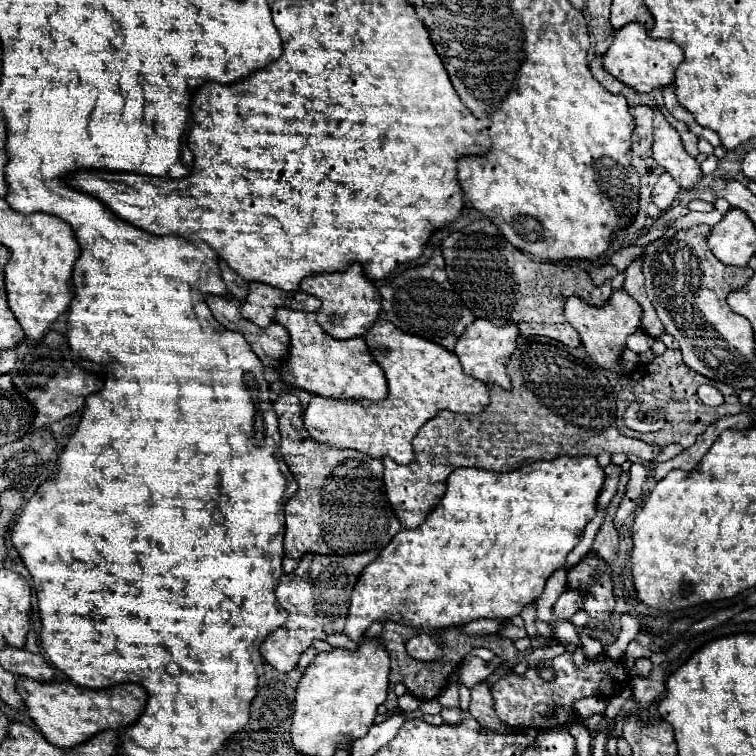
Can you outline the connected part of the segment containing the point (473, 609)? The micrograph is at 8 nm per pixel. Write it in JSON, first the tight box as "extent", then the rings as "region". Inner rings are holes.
{"extent":[344,456,606,662],"region":[[[560,456],[556,460],[538,460],[538,462],[522,468],[522,470],[512,470],[512,472],[488,472],[488,470],[476,470],[476,468],[458,468],[458,470],[454,470],[446,480],[446,492],[442,494],[442,498],[440,498],[438,506],[434,508],[434,512],[430,512],[430,516],[426,516],[426,520],[416,530],[398,532],[398,536],[394,536],[394,540],[390,540],[390,544],[380,550],[378,558],[372,564],[368,564],[366,570],[362,570],[362,574],[358,576],[358,582],[356,582],[356,586],[352,590],[352,596],[350,596],[350,608],[348,608],[348,616],[346,616],[344,634],[348,638],[352,638],[354,642],[358,642],[358,638],[368,630],[368,626],[374,620],[398,620],[398,616],[400,616],[402,622],[412,624],[416,628],[422,628],[414,638],[410,638],[406,642],[405,647],[408,654],[414,656],[414,660],[426,662],[426,660],[440,660],[442,658],[440,642],[435,636],[436,628],[450,628],[450,626],[466,624],[466,622],[480,620],[480,618],[508,620],[508,618],[520,614],[526,604],[534,602],[542,594],[546,580],[558,568],[564,568],[566,556],[580,542],[586,524],[594,518],[596,510],[598,510],[598,496],[602,492],[604,480],[606,480],[606,474],[604,474],[602,466],[598,464],[598,460],[594,456],[576,456],[576,458]]]}

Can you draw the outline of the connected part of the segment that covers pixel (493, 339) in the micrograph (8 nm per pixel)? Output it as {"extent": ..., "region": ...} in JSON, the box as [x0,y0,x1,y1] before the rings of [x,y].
{"extent":[454,318,518,388],"region":[[[478,318],[462,332],[454,352],[458,354],[460,364],[468,376],[478,378],[484,384],[498,384],[502,388],[510,388],[510,378],[506,374],[506,360],[510,358],[510,352],[514,352],[516,348],[516,336],[518,336],[518,326],[514,322],[506,326],[496,326],[490,320]]]}

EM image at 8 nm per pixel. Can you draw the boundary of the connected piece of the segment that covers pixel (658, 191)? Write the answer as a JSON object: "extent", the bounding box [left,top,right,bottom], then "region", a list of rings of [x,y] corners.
{"extent":[652,172,678,210],"region":[[[666,172],[660,176],[660,180],[656,182],[654,190],[652,190],[652,202],[660,208],[660,210],[668,210],[678,194],[678,182]]]}

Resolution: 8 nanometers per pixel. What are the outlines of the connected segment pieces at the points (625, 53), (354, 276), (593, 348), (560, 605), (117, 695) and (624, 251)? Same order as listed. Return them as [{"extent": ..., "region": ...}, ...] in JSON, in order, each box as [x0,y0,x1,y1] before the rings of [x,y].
[{"extent":[602,24,682,92],"region":[[[626,24],[614,36],[612,46],[602,58],[604,68],[620,82],[632,86],[638,92],[652,92],[654,88],[670,86],[674,82],[674,72],[682,64],[682,48],[670,40],[654,40],[648,36],[646,28],[640,24]]]},{"extent":[300,264,380,340],"region":[[[352,264],[348,270],[338,274],[316,274],[312,278],[304,278],[300,290],[316,296],[322,306],[316,312],[318,324],[324,328],[326,334],[338,340],[350,340],[356,336],[364,336],[368,326],[378,318],[380,312],[380,292],[374,282],[364,274],[362,264]]]},{"extent":[564,290,642,372],"region":[[[614,290],[610,300],[602,306],[592,306],[592,304],[588,304],[586,300],[582,300],[578,296],[570,296],[564,304],[564,316],[576,328],[576,332],[580,334],[582,346],[586,348],[588,356],[598,366],[620,372],[620,366],[618,366],[620,352],[626,348],[626,338],[638,328],[640,316],[642,316],[642,310],[632,300],[632,296],[626,294],[624,290]]]},{"extent":[552,590,580,620],"region":[[[564,590],[564,594],[554,604],[552,614],[560,620],[570,620],[578,610],[580,610],[578,608],[578,596],[574,596],[574,592],[570,592],[570,590]]]},{"extent":[16,676,148,748],"region":[[[18,676],[16,690],[26,704],[32,722],[40,728],[44,738],[58,748],[70,748],[74,744],[82,744],[82,740],[88,740],[96,732],[110,728],[118,730],[136,722],[136,718],[144,712],[148,698],[146,690],[138,684],[118,684],[90,690],[72,682],[34,682],[26,676]]]},{"extent":[609,246,646,273],"region":[[[646,246],[622,248],[611,256],[609,263],[615,266],[619,273],[623,273],[635,256],[642,256],[645,249]]]}]

